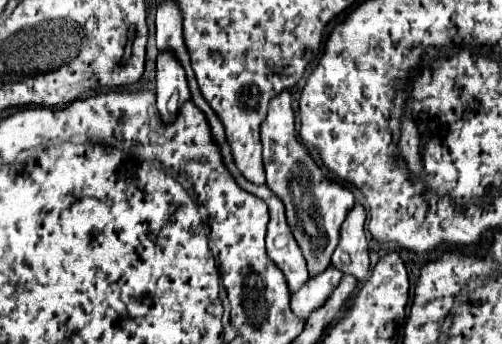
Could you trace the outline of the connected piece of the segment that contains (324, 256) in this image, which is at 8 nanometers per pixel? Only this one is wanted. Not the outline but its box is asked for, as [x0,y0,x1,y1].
[260,90,354,276]

